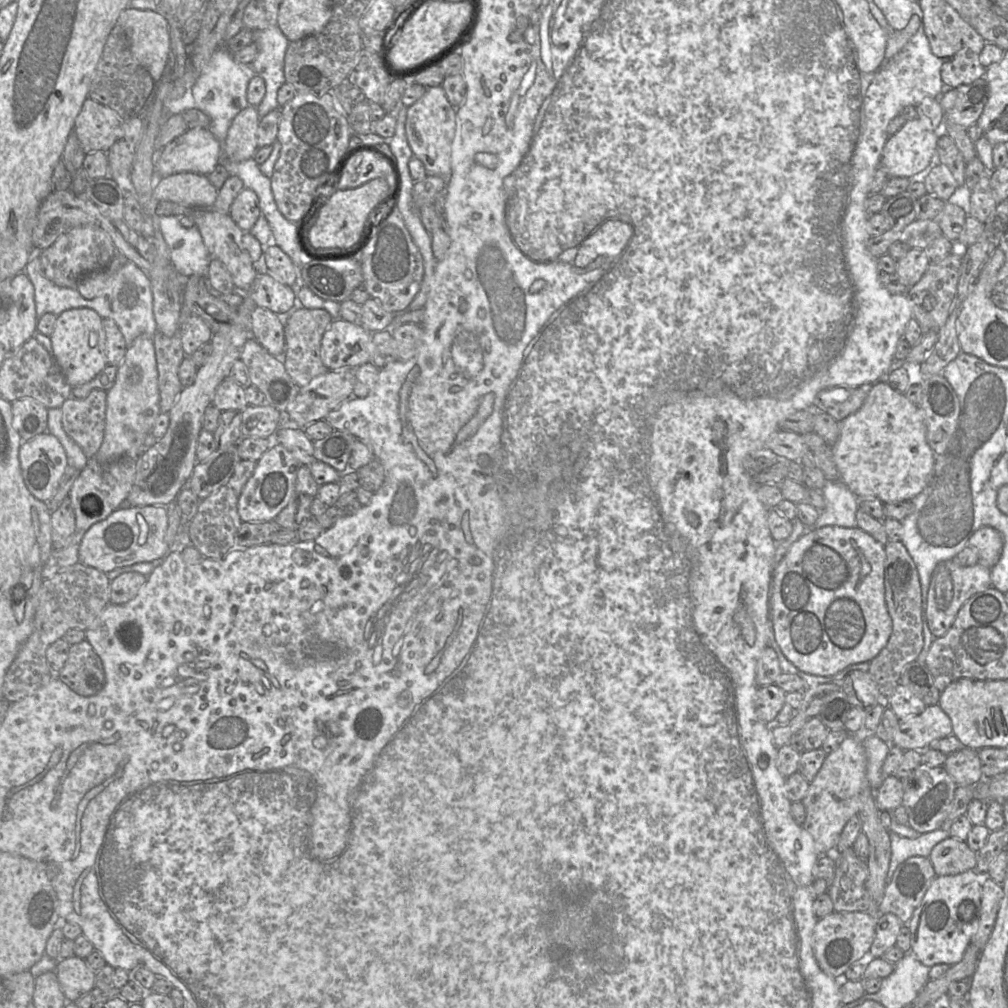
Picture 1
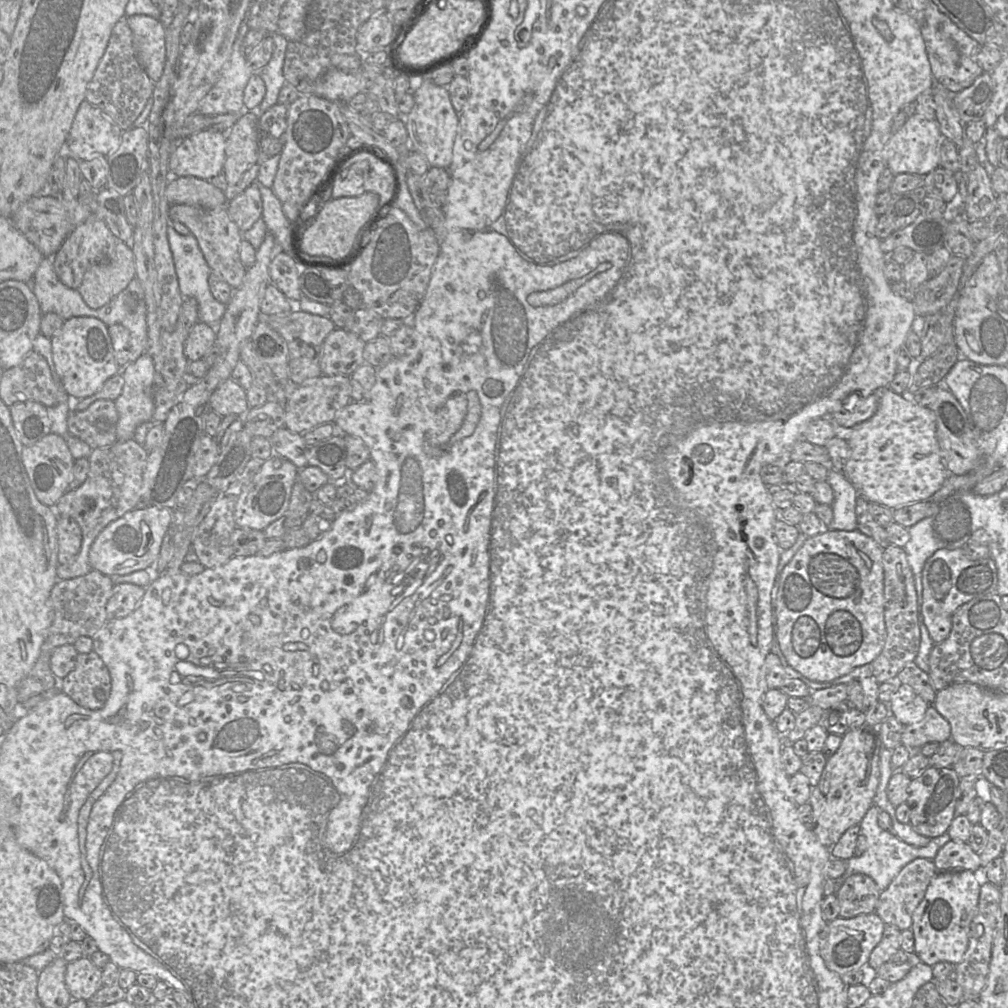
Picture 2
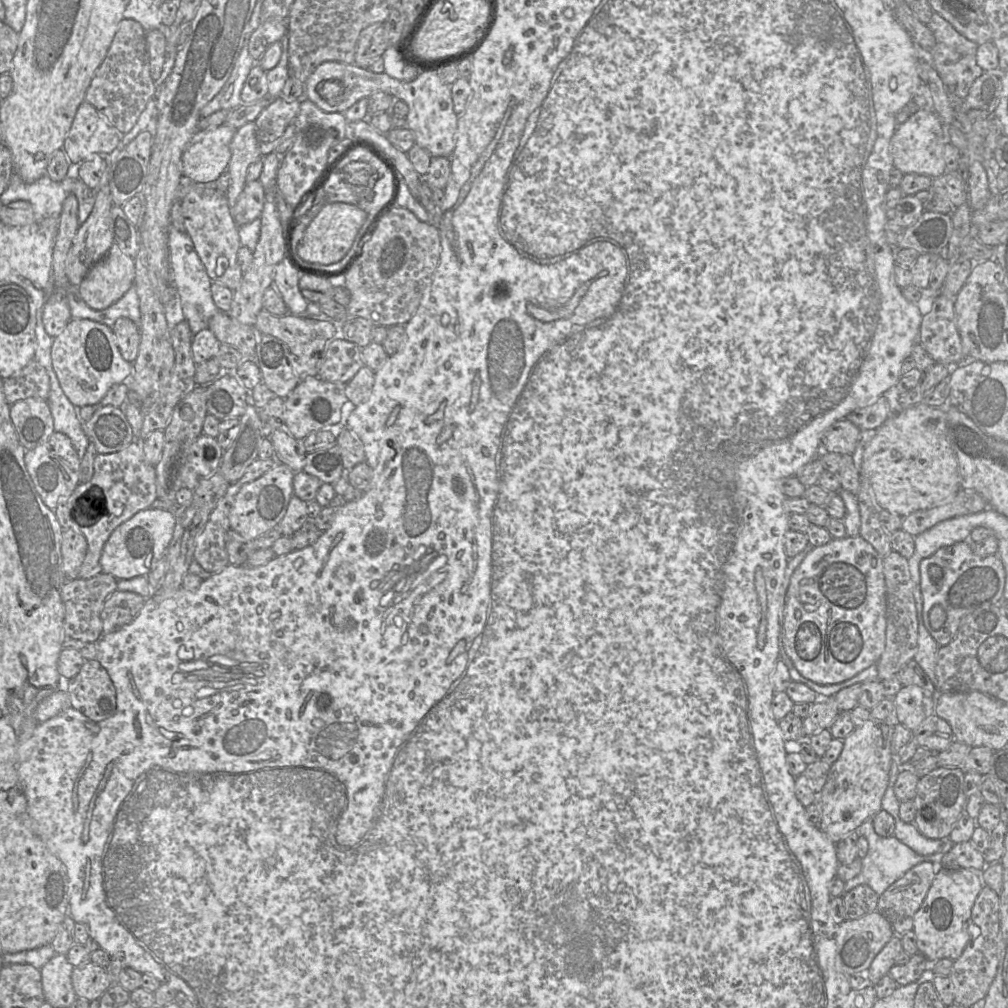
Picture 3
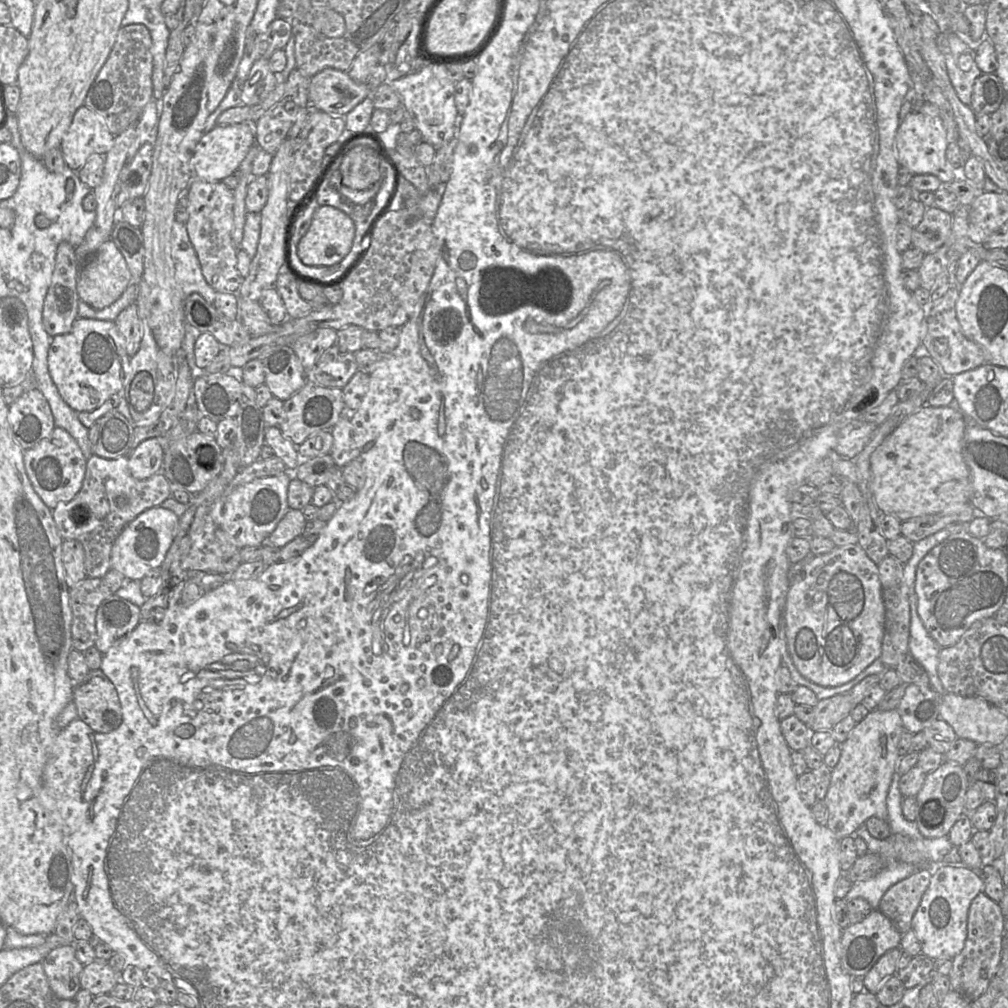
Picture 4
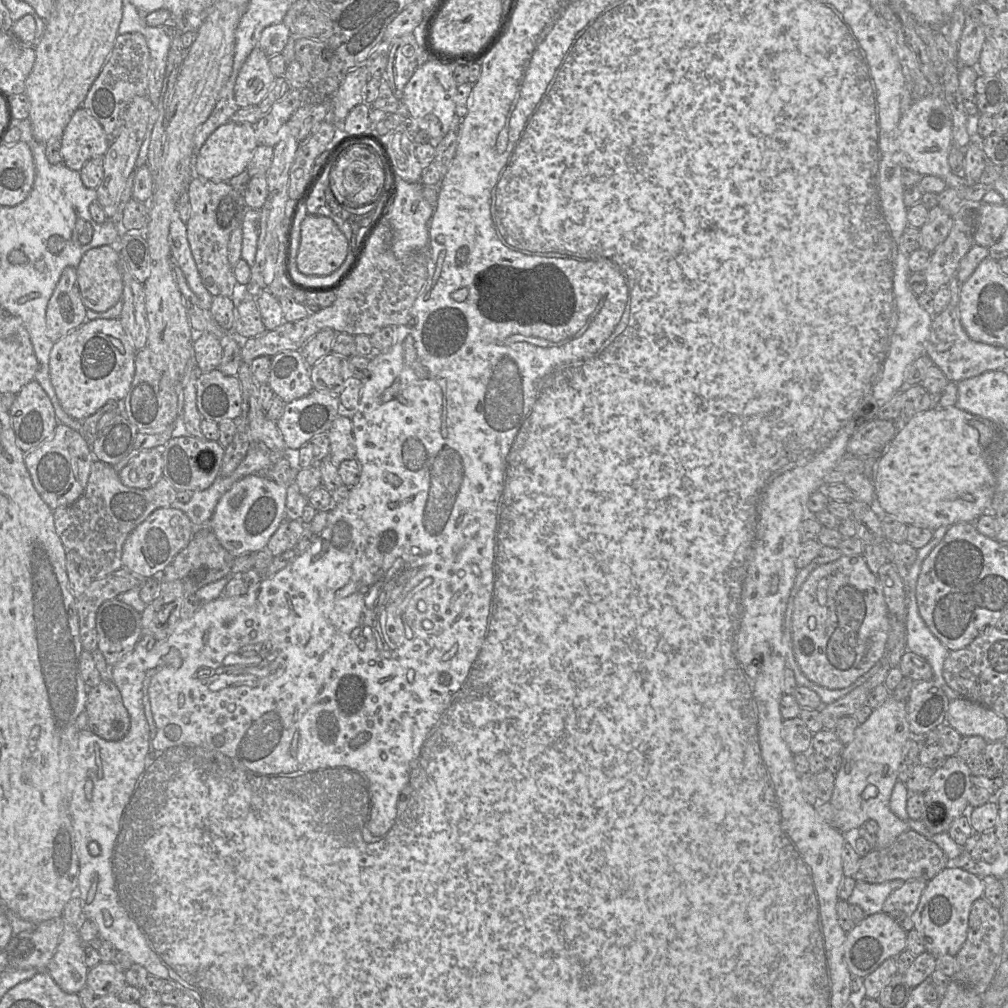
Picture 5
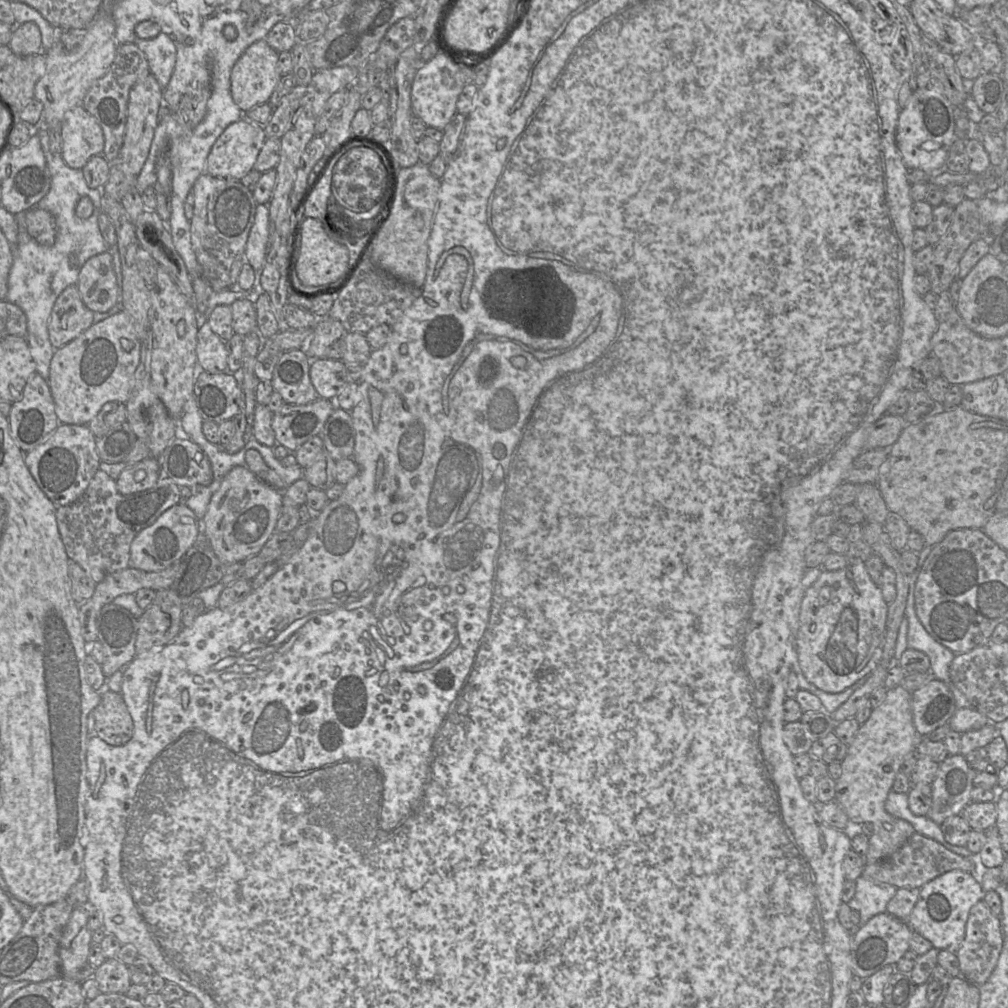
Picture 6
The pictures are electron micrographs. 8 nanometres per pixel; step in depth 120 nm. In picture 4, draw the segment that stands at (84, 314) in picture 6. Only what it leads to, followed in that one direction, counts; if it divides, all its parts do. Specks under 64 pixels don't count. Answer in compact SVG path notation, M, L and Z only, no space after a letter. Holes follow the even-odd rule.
M61 242L57 247L55 268L43 307L43 326L52 338L66 333L79 317L77 280L82 266L76 259L75 248L68 242Z

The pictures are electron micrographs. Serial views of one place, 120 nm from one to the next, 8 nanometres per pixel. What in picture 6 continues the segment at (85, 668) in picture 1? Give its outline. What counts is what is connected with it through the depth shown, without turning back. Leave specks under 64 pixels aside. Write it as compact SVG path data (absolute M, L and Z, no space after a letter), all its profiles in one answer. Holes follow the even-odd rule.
M108 688L102 689L101 700L94 710L95 733L96 736L111 746L123 746L127 744L133 736L134 724L128 707L121 693L115 693Z

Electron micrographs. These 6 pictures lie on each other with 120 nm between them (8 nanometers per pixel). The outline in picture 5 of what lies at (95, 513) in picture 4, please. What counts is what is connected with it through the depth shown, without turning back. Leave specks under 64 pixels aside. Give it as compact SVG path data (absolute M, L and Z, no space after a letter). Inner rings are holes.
M95 459L84 493L74 503L53 511L56 532L63 546L74 550L85 560L91 577L101 579L123 567L122 549L129 534L155 510L171 507L177 490L165 478L149 489L125 486L112 465Z

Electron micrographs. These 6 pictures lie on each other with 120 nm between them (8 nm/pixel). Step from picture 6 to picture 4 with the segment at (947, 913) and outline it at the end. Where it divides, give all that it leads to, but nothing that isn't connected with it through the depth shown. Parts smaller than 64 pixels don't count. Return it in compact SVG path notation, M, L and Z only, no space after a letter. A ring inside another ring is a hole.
M964 862L930 864L928 868L932 870L932 877L912 918L912 930L921 945L921 953L931 959L954 959L966 942L970 905L980 892L984 892L981 869L972 869Z

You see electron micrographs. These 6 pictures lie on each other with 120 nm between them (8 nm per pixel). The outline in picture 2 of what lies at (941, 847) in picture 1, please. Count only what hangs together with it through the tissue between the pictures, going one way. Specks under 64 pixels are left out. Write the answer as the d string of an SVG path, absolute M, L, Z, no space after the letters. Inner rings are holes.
M948 841L938 850L933 863L938 872L982 870L980 853L974 852L968 842Z

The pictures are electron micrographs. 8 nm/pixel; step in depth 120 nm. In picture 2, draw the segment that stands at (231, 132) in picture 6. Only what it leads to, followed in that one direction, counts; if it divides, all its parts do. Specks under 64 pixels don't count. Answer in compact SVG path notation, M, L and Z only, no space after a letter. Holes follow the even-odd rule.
M202 130L178 141L169 159L173 177L211 179L224 170L226 133Z

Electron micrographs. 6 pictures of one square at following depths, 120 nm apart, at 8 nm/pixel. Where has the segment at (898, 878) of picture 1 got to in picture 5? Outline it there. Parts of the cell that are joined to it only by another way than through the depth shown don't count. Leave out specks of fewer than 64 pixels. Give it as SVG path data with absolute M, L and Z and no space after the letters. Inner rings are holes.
M913 879L891 892L885 900L882 911L896 920L906 931L914 929L912 914L915 912L927 880Z

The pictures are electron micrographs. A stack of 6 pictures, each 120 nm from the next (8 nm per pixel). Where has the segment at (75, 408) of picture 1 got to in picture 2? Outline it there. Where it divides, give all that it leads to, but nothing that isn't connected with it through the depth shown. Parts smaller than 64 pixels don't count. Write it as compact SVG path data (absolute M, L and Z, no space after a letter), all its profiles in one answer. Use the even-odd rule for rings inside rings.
M108 399L96 400L86 410L80 411L73 406L69 412L67 425L69 432L87 443L93 450L95 448L109 447L117 440L118 412L114 401Z

